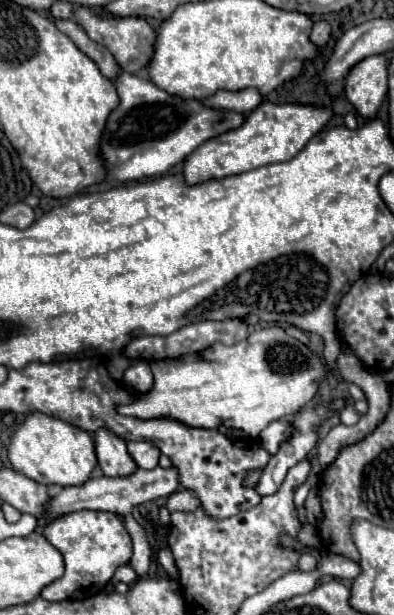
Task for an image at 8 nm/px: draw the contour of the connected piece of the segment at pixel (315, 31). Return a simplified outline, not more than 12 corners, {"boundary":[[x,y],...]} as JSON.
{"boundary":[[316,22],[310,42],[320,48],[330,38],[330,24]]}

